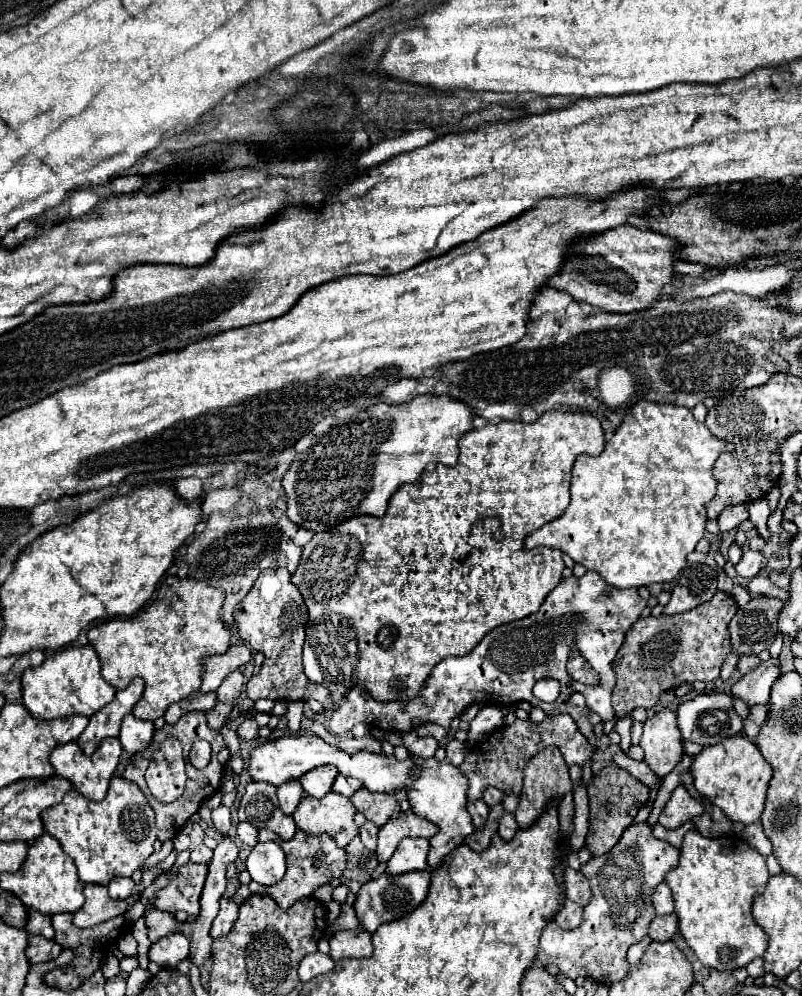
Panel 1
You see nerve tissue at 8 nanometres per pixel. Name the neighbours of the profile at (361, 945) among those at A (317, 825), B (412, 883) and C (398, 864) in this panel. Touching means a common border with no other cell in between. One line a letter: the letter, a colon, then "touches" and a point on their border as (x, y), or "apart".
A: apart
B: touches (366, 930)
C: apart

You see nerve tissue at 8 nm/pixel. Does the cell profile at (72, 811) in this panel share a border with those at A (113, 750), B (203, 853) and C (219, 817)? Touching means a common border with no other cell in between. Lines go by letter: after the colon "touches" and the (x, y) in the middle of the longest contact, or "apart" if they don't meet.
A: touches (93, 800)
B: apart
C: apart

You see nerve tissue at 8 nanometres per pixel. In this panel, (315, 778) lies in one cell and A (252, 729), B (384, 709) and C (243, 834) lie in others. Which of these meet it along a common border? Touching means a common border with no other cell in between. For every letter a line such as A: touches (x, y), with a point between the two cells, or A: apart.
A: apart
B: apart
C: apart

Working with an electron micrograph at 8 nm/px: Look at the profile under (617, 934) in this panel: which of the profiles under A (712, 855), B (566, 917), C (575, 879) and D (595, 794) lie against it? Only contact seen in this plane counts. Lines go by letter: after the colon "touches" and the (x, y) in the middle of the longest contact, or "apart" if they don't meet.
A: touches (675, 866)
B: touches (569, 929)
C: touches (589, 886)
D: touches (616, 843)

